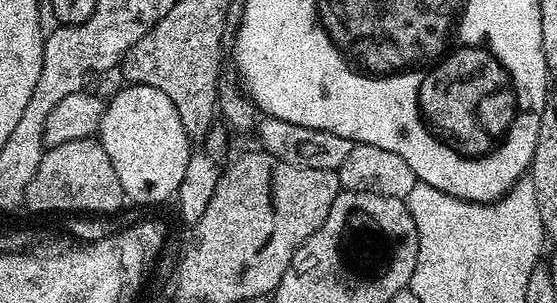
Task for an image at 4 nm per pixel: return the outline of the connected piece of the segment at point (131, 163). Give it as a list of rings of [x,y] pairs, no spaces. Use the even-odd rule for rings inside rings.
[[[135,83],[123,86],[111,98],[107,98],[102,115],[102,123],[98,140],[101,147],[110,155],[110,163],[114,163],[114,172],[118,174],[118,183],[122,183],[122,191],[129,202],[137,201],[140,205],[156,205],[159,201],[175,198],[178,187],[186,175],[186,163],[190,156],[190,138],[182,127],[182,119],[178,119],[178,107],[170,103],[167,95],[162,95],[158,87],[146,87]]]

